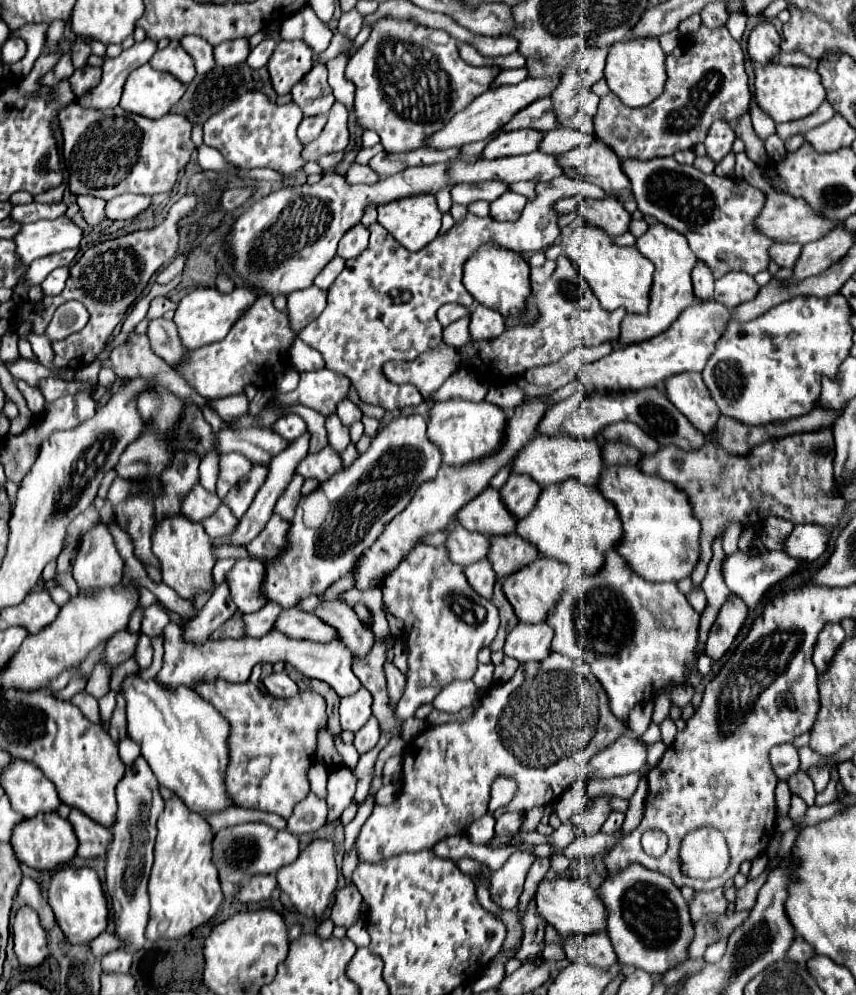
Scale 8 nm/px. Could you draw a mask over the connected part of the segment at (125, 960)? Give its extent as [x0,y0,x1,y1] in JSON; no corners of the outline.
[102,949,132,973]

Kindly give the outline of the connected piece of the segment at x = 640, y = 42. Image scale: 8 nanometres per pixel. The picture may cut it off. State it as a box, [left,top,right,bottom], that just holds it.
[604,37,666,107]

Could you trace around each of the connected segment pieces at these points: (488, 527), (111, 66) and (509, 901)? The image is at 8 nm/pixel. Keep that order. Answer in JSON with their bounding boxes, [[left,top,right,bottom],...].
[[456,489,516,535],[78,39,156,109],[490,851,536,909]]

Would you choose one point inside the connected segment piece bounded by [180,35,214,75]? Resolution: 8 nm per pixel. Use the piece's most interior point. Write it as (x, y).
(198, 49)

